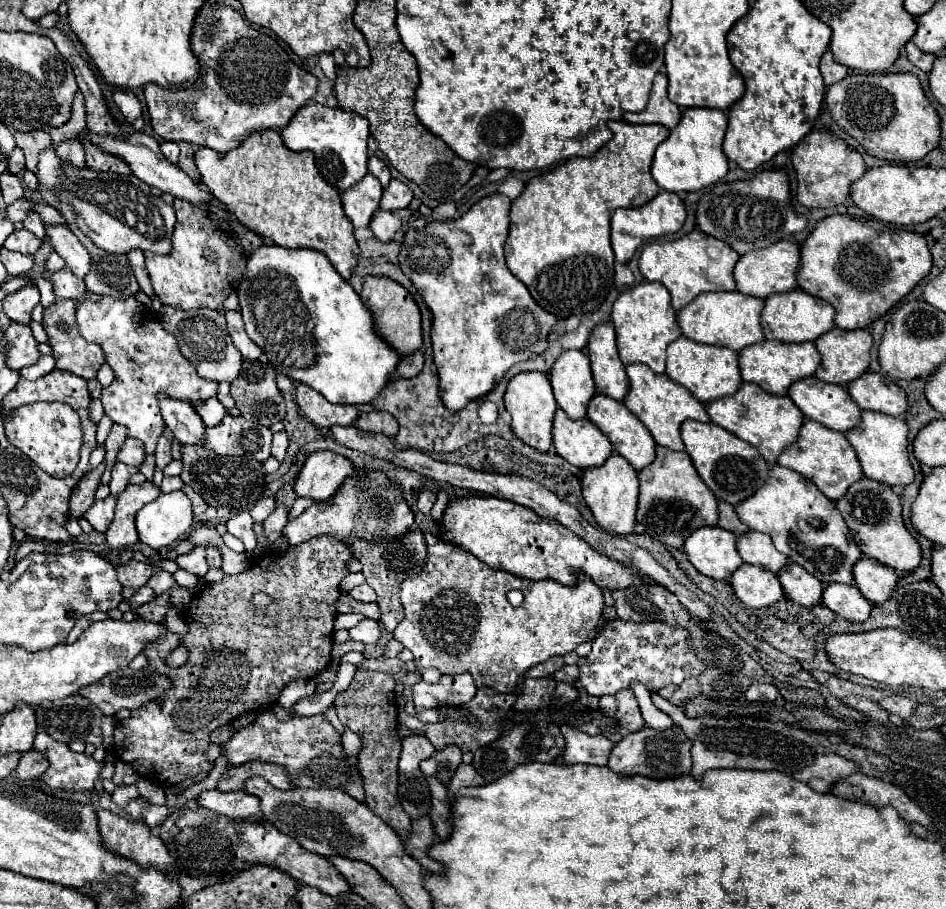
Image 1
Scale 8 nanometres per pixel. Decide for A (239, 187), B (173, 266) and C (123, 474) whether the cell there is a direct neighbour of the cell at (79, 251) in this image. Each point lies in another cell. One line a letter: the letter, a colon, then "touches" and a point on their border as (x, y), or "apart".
A: apart
B: apart
C: apart

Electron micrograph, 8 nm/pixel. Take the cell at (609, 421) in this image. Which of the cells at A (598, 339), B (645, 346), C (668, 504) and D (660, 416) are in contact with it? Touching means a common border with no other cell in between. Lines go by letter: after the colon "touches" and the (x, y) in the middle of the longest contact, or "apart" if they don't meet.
A: touches (609, 396)
B: apart
C: touches (651, 462)
D: touches (641, 422)

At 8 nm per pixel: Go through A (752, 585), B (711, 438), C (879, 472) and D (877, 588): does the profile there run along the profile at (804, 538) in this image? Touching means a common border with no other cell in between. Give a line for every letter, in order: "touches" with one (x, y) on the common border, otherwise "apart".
A: apart
B: touches (758, 489)
C: apart
D: touches (852, 569)

